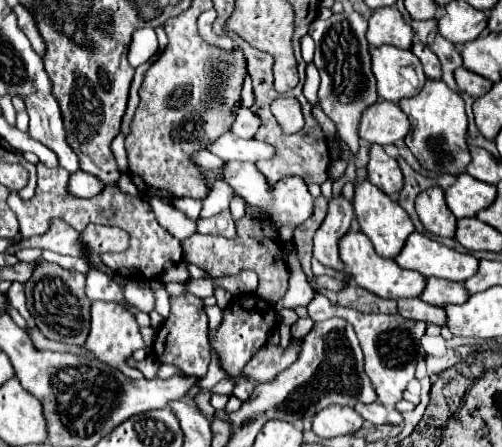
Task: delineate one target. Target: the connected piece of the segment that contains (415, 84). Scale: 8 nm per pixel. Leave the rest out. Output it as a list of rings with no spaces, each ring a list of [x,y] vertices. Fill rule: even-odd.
[[[396,46],[372,48],[372,72],[378,82],[378,96],[388,102],[400,102],[420,92],[426,82],[420,60],[410,52]],[[404,68],[412,68],[416,76],[408,78],[402,74]]]

